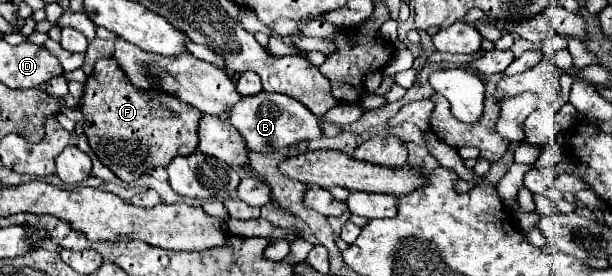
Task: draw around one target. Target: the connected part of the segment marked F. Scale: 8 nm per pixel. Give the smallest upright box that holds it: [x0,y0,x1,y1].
[81,58,201,182]

